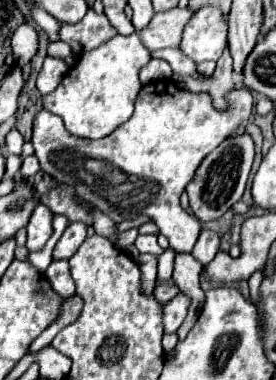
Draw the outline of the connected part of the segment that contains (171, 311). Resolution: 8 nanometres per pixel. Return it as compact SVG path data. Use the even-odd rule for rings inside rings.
M176 296L174 300L170 300L164 306L164 314L162 314L162 326L164 326L164 334L172 334L180 328L184 316L188 310L188 298L186 296Z

